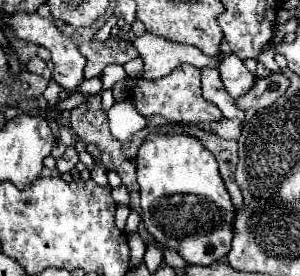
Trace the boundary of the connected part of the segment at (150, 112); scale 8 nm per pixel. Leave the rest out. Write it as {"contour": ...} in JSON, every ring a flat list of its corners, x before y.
{"contour":[[181,64,177,66,171,74,159,78,159,80,145,80,139,78,135,86,131,86,129,90,129,100,135,104,137,112,145,118,149,116,163,116,169,122,183,122,183,124,215,124,223,118,221,110,207,102,201,94,201,74,199,68,191,66,191,64]]}

